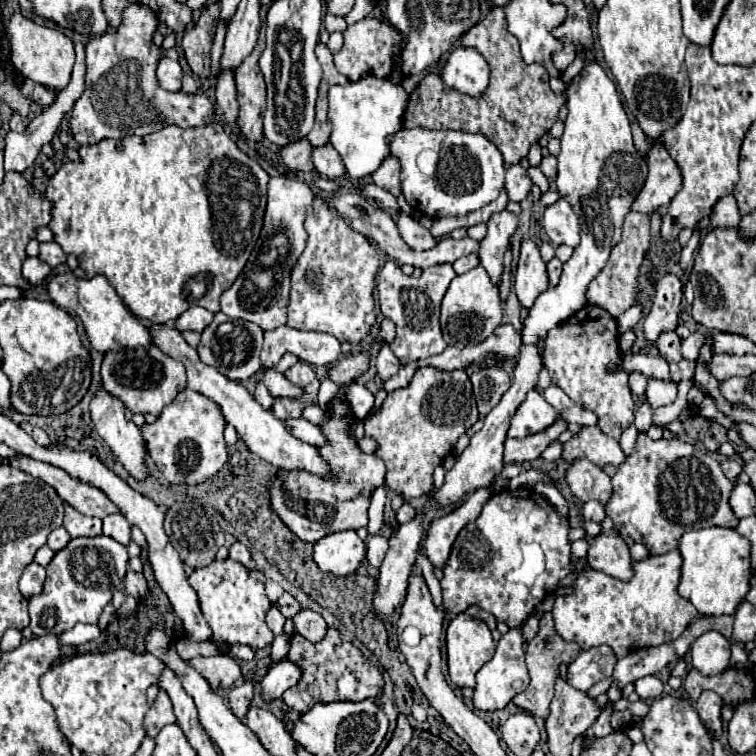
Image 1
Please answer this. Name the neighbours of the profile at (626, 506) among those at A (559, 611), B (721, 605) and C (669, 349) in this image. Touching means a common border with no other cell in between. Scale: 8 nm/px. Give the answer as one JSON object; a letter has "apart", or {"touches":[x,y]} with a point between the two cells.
{"A":{"touches":[662,553]},"B":{"touches":[700,529]},"C":"apart"}

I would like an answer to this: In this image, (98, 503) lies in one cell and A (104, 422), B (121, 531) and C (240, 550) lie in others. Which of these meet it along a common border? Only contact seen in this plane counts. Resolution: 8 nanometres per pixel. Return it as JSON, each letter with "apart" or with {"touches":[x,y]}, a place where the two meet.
{"A":"apart","B":{"touches":[110,514]},"C":"apart"}

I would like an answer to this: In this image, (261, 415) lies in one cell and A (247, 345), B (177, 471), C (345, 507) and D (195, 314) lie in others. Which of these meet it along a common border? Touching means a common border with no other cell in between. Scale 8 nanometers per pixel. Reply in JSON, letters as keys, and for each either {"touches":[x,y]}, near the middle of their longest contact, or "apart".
{"A":{"touches":[216,369]},"B":{"touches":[211,401]},"C":{"touches":[312,471]},"D":{"touches":[177,328]}}

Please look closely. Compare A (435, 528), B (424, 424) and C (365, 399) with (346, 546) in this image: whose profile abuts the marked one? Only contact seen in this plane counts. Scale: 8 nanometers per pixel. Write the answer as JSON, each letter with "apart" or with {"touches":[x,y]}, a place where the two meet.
{"A":"apart","B":"apart","C":"apart"}

